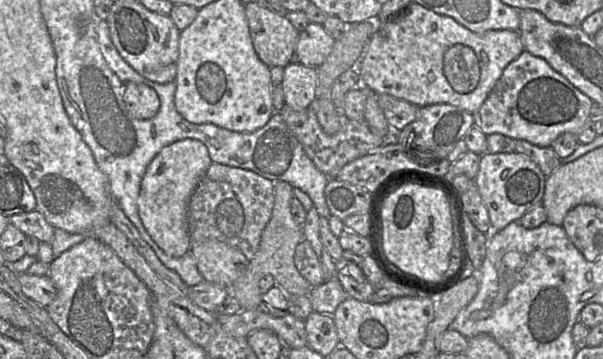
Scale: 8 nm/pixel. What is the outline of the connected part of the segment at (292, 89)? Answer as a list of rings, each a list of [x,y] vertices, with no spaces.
[[[291,62],[284,68],[282,81],[285,105],[295,110],[312,107],[316,99],[318,71],[299,62]]]

